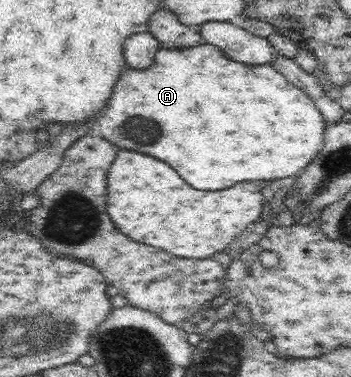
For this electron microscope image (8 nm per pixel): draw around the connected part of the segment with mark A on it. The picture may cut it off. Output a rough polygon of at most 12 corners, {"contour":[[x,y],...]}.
{"contour":[[216,45],[126,68],[103,138],[191,187],[297,175],[315,103]]}

